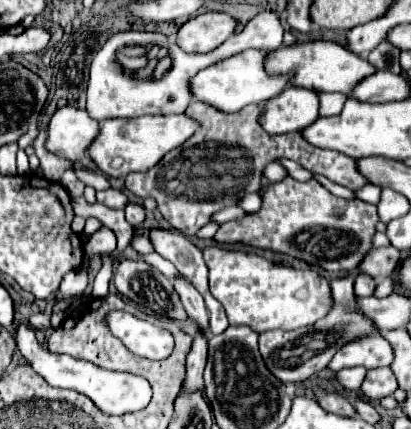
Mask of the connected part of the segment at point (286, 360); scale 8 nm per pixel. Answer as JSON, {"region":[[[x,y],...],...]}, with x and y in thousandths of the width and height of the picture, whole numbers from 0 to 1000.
{"region":[[[861,641],[822,646],[808,655],[813,720],[774,753],[720,772],[667,767],[667,772],[633,776],[633,828],[667,879],[676,879],[686,893],[735,893],[769,865],[788,860],[803,846],[808,828],[832,809],[832,800],[847,800],[886,776],[920,776],[905,748],[895,748],[886,734],[866,725],[861,683],[852,664],[861,664]]]}

